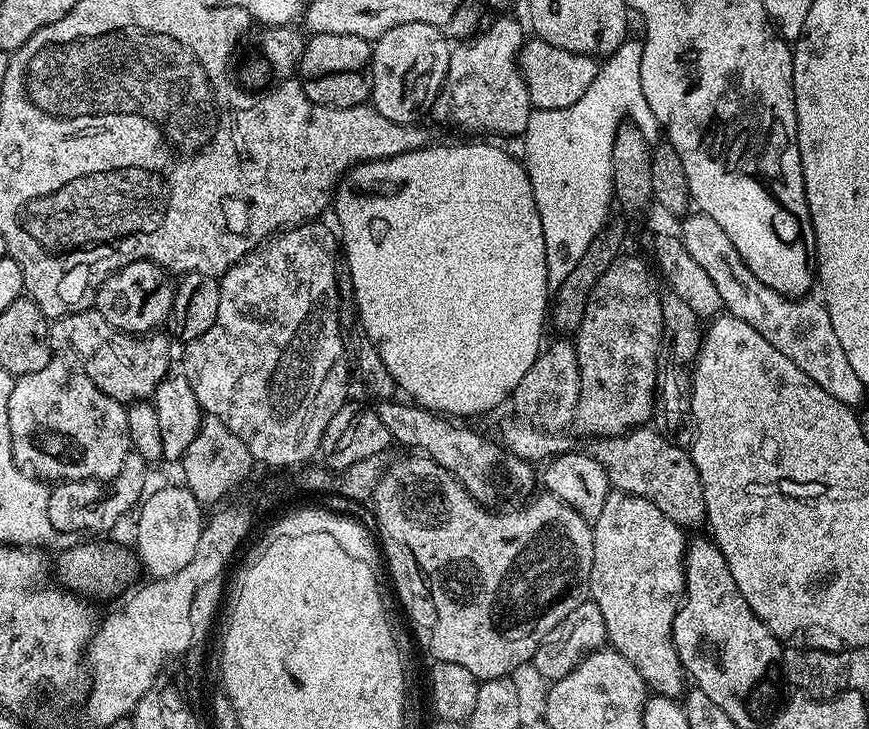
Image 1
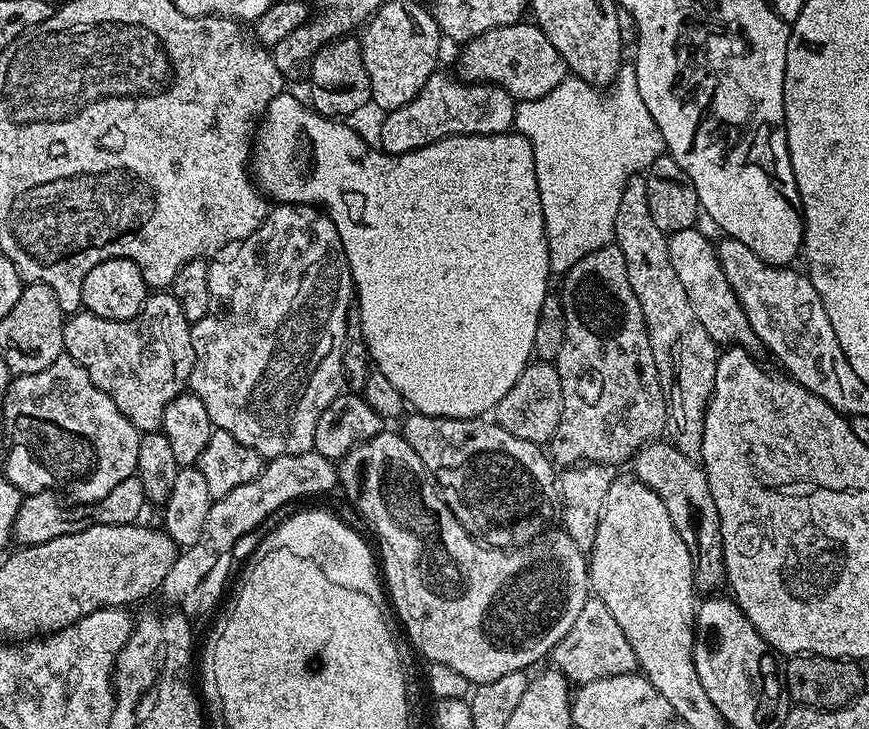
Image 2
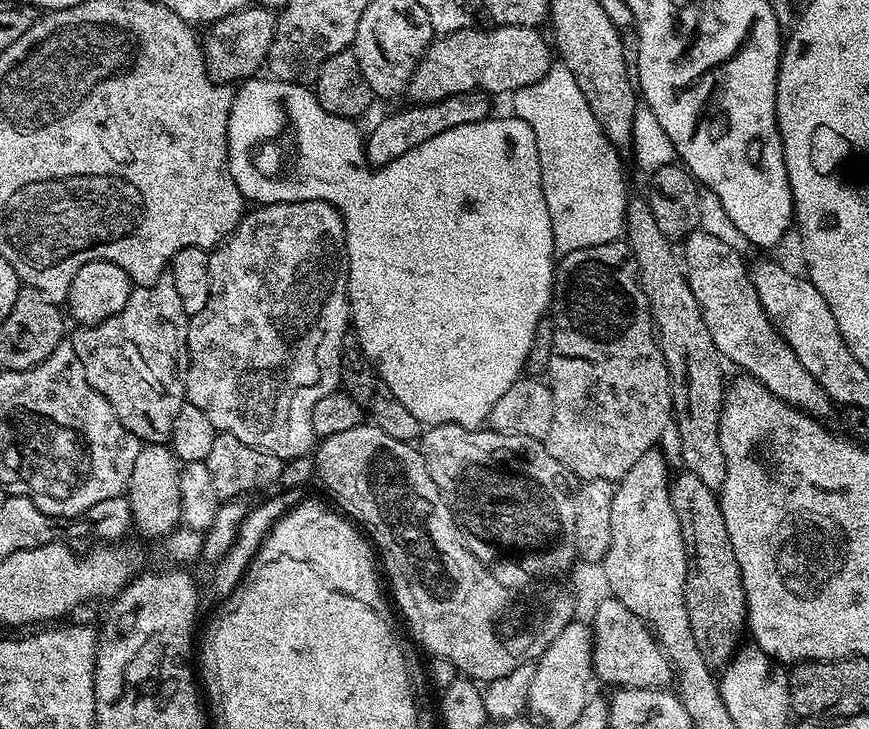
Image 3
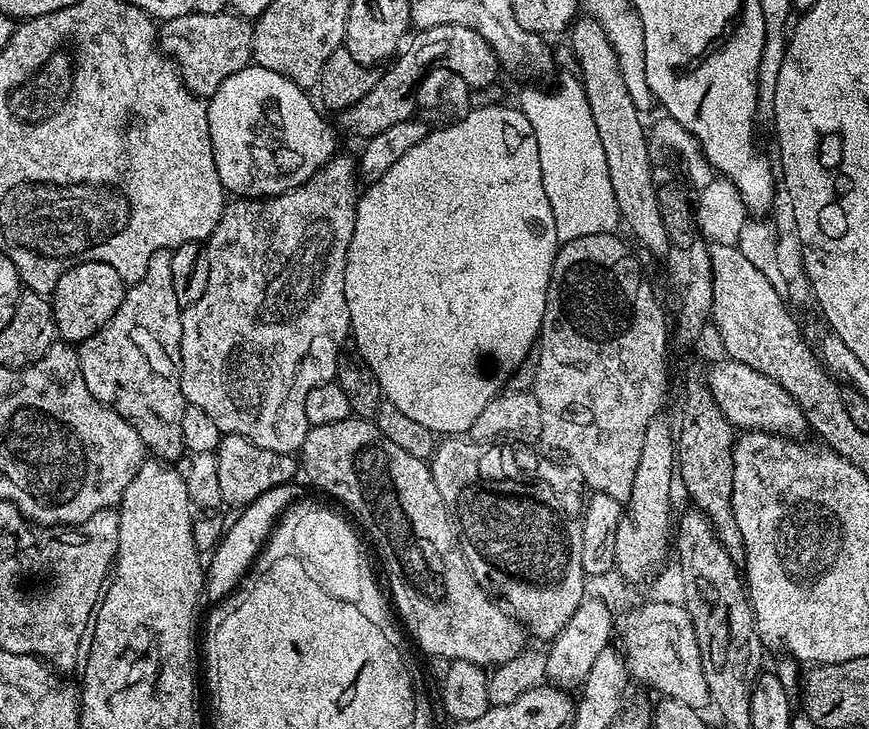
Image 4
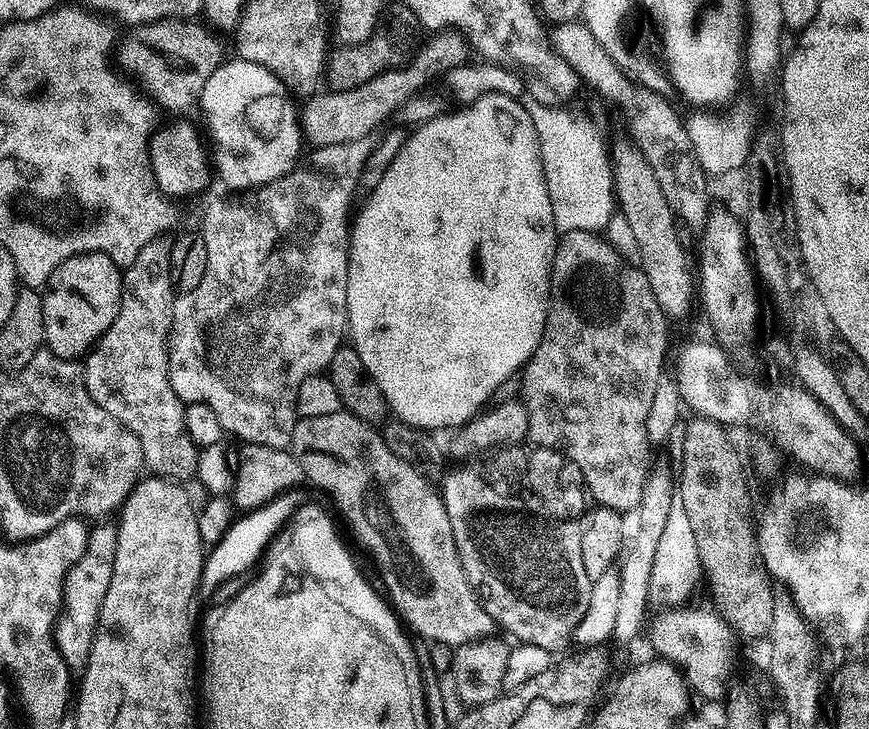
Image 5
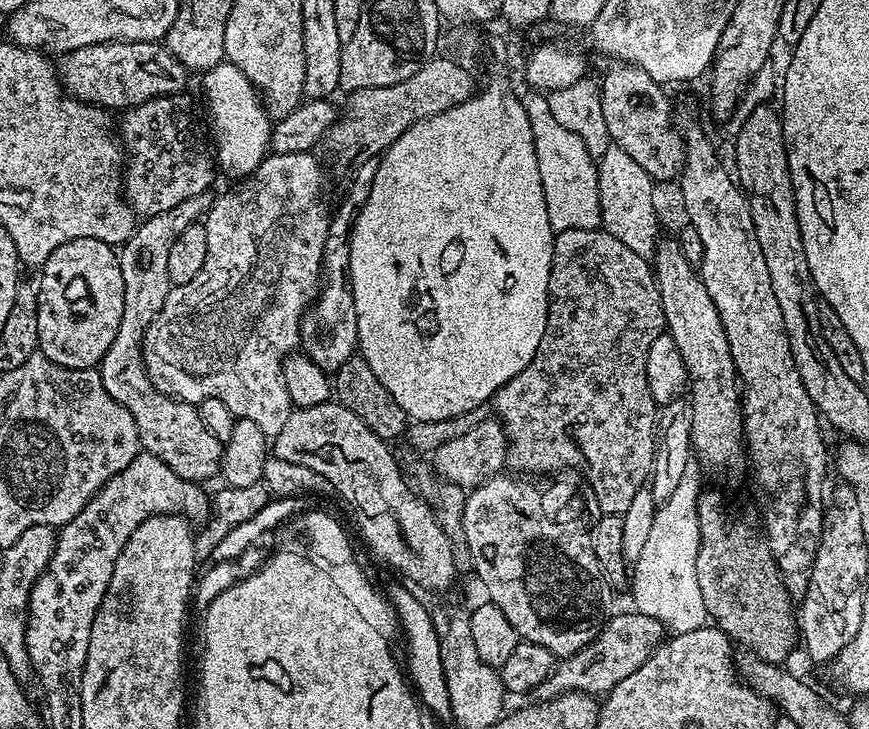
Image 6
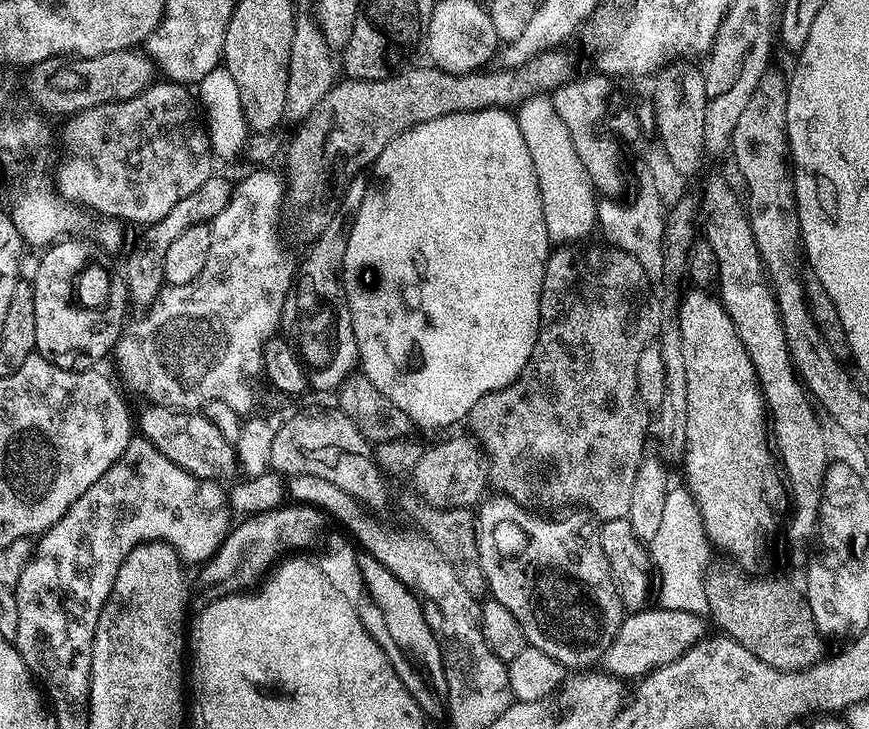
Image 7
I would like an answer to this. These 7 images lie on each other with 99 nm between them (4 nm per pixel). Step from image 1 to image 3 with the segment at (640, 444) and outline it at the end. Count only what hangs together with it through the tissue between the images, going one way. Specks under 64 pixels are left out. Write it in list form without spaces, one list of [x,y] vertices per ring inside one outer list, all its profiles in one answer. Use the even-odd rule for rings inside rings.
[[[687,470],[671,477],[668,489],[670,502],[674,502],[674,514],[678,514],[678,526],[682,526],[684,549],[688,551],[691,575],[684,587],[686,610],[690,614],[690,626],[702,658],[713,670],[727,665],[737,651],[738,644],[724,640],[746,624],[748,603],[742,586],[742,574],[738,558],[734,558],[734,546],[730,534],[726,534],[726,518],[722,518],[717,493],[700,478]]]

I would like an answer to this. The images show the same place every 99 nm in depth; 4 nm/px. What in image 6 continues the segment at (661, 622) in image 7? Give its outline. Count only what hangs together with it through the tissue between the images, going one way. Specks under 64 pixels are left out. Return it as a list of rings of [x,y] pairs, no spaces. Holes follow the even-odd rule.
[[[629,610],[625,616],[616,616],[607,621],[600,632],[582,650],[572,656],[561,659],[548,675],[548,680],[538,685],[534,696],[537,701],[555,700],[557,696],[565,696],[568,692],[586,692],[593,698],[607,694],[622,678],[630,678],[642,662],[660,647],[661,629],[647,616],[635,610]]]

